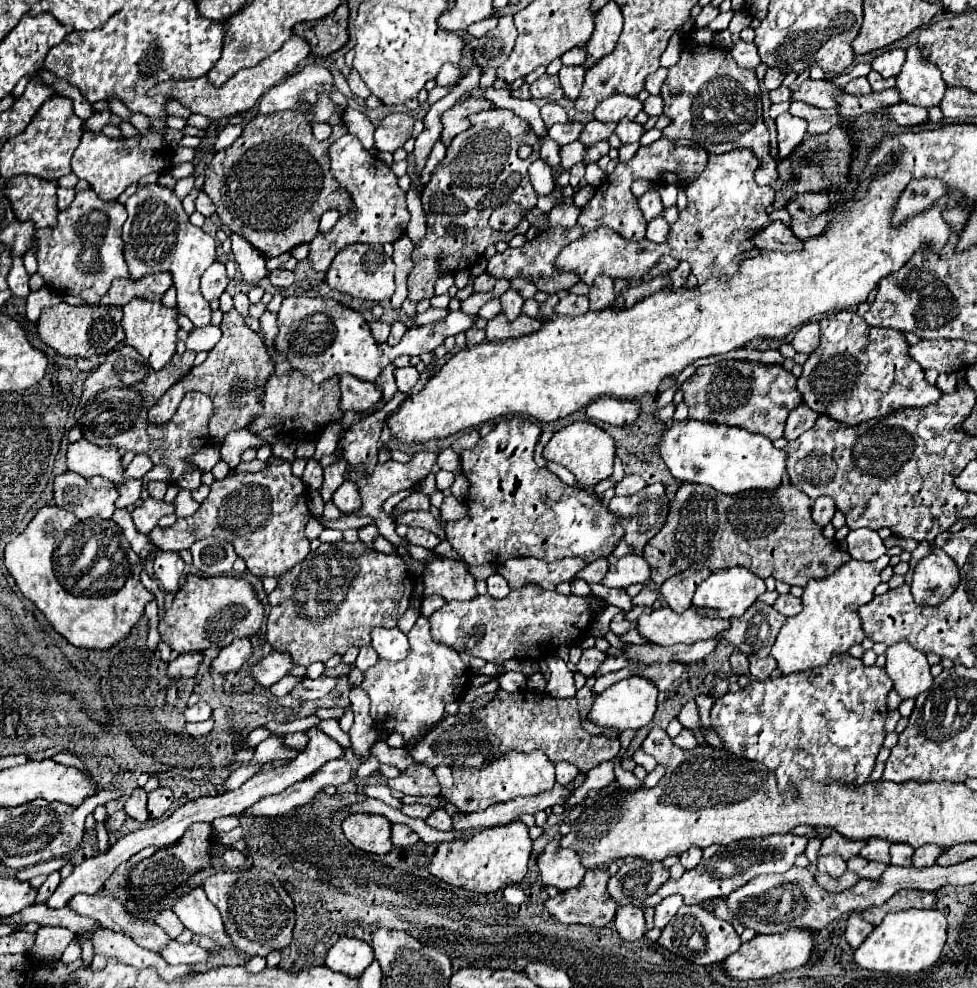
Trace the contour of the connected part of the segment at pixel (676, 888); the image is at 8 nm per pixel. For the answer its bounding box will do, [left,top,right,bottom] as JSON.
[642,830,830,908]

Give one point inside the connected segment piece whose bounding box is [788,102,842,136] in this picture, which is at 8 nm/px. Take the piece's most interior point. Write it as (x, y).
(819, 121)

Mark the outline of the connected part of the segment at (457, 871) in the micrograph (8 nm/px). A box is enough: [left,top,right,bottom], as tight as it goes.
[426,822,532,894]

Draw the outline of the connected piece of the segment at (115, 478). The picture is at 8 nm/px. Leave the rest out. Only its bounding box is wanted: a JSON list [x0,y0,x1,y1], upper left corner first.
[68,440,124,484]

